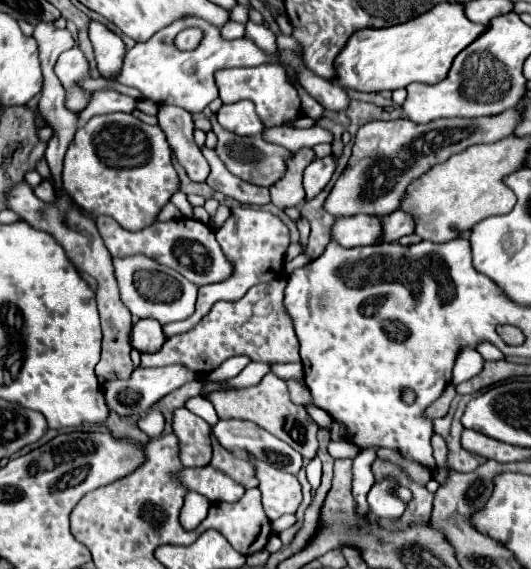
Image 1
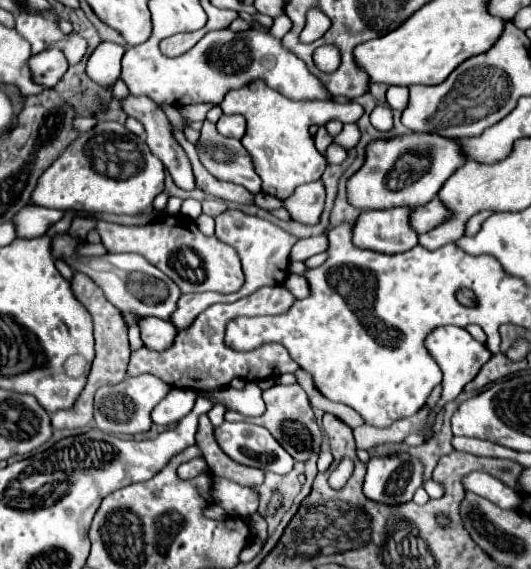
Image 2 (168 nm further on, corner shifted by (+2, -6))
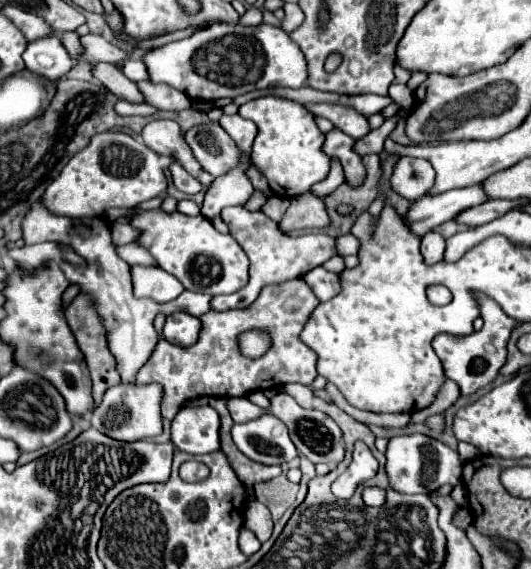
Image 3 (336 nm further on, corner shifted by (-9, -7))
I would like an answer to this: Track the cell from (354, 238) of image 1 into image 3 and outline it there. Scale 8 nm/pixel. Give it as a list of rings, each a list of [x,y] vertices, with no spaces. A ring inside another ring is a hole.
[[[483,183],[463,187],[463,189],[451,189],[437,197],[421,197],[419,201],[413,203],[413,207],[405,215],[405,219],[407,219],[407,223],[411,223],[411,231],[415,231],[415,235],[423,237],[433,227],[437,227],[449,219],[455,219],[461,211],[481,205],[487,199],[489,197],[483,191]]]

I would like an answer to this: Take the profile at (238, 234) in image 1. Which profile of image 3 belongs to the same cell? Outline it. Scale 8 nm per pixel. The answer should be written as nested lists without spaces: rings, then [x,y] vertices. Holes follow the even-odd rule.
[[[235,205],[235,207],[225,207],[221,211],[221,217],[229,225],[229,233],[235,237],[235,241],[239,241],[245,255],[249,257],[249,283],[235,293],[217,295],[211,301],[211,307],[215,311],[245,309],[259,297],[259,293],[265,285],[283,283],[283,281],[289,281],[295,277],[303,277],[311,269],[323,265],[325,261],[329,261],[335,255],[339,255],[337,247],[335,247],[335,237],[329,237],[323,233],[307,233],[307,235],[299,235],[299,237],[283,235],[279,231],[277,223],[273,219],[269,219],[263,211],[251,213],[243,205]]]

